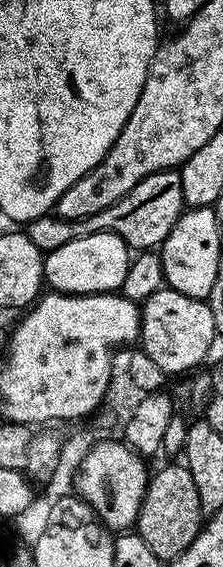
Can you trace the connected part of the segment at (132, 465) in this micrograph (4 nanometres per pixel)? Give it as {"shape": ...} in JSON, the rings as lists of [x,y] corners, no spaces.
{"shape":[[[96,440],[76,471],[74,492],[93,507],[93,511],[112,531],[127,531],[132,528],[145,499],[149,480],[148,462],[140,457],[126,441]]]}

